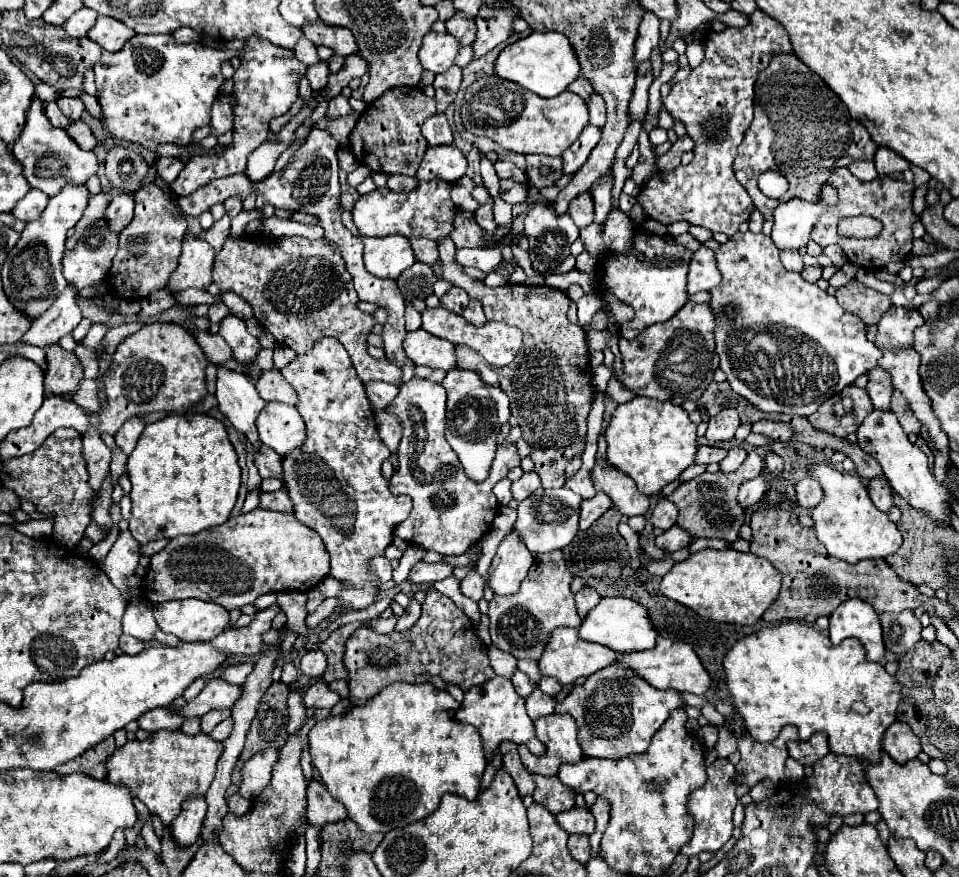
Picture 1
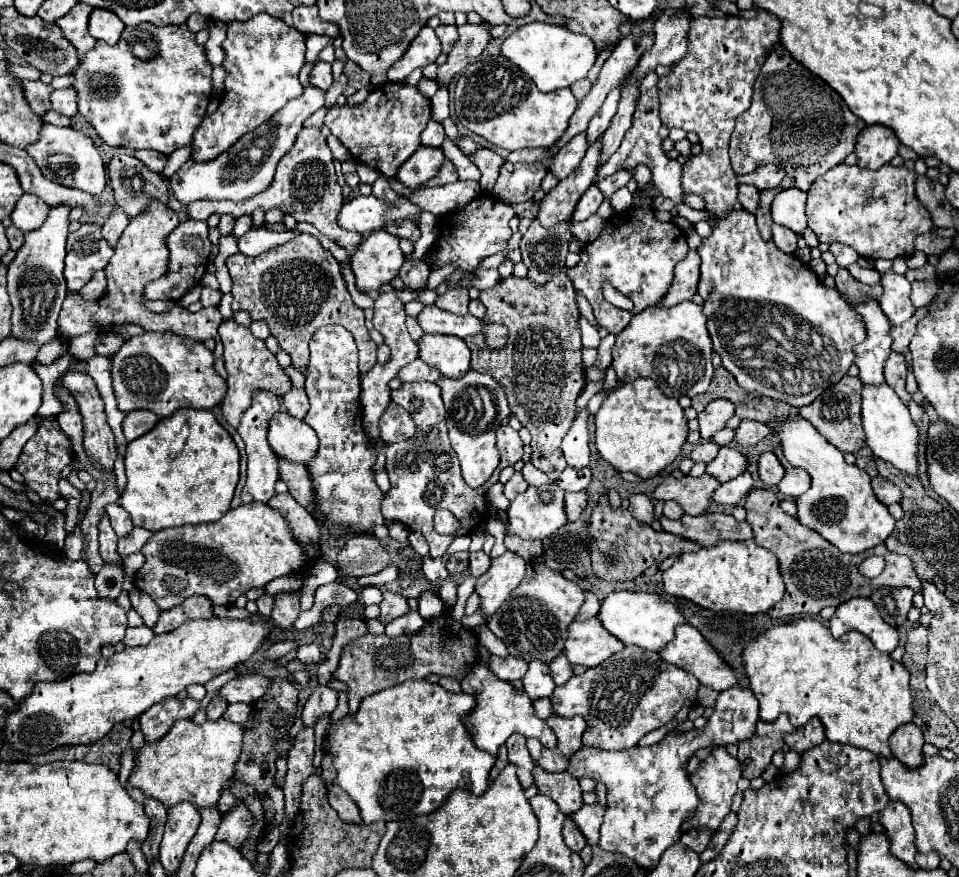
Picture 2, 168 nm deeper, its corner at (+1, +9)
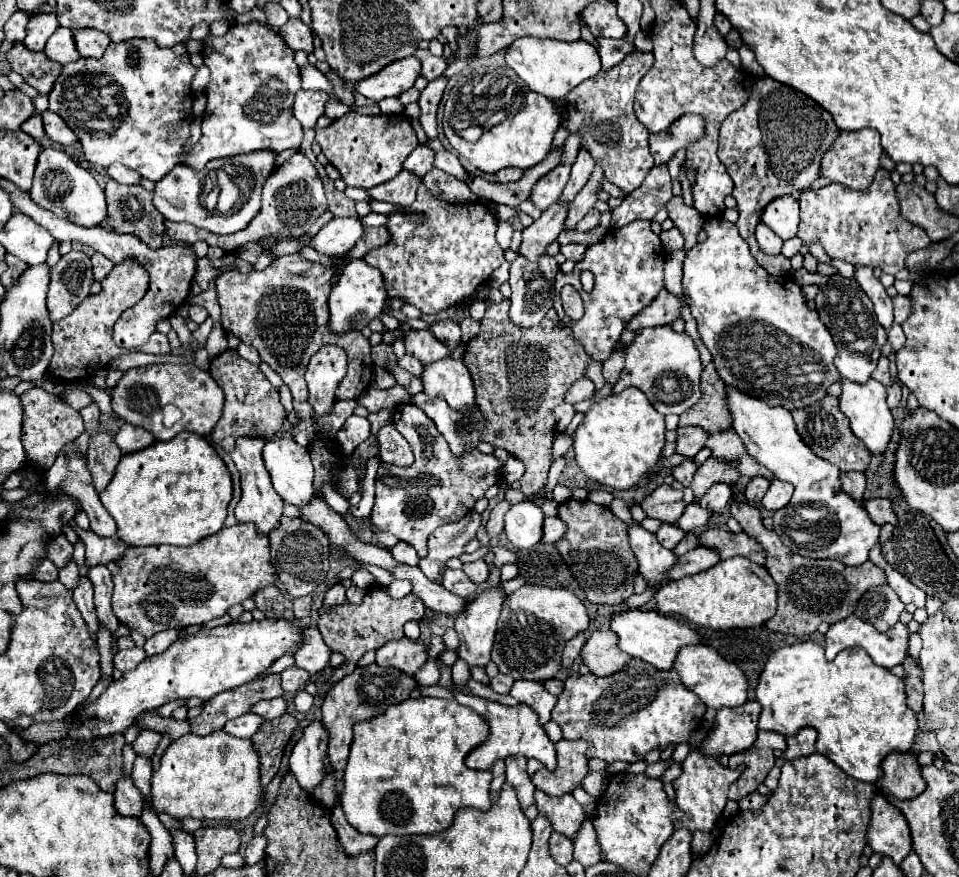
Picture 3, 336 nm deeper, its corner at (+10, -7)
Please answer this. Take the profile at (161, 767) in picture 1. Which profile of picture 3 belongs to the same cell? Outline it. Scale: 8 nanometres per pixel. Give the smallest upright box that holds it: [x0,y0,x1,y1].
[153,732,263,820]

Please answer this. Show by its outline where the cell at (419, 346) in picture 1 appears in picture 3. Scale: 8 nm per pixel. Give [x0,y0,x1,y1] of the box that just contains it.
[421,356,477,412]

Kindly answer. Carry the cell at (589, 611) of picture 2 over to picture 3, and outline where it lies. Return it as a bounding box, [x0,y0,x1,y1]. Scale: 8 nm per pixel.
[561,636,585,668]

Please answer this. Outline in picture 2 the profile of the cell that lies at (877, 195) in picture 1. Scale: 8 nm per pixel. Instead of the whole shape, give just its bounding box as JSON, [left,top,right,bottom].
[808,164,932,260]

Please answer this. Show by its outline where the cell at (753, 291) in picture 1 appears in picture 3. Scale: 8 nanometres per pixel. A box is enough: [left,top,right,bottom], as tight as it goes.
[683,218,841,412]

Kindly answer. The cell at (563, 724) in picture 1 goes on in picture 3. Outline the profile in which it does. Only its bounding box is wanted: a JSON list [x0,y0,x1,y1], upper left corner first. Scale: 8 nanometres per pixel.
[527,740,589,796]

